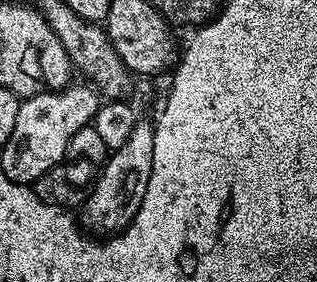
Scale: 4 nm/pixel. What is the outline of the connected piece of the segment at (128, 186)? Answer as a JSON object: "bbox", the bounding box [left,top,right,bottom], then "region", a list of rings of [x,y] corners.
{"bbox":[80,120,153,236],"region":[[[140,120],[134,125],[132,136],[128,136],[128,140],[107,157],[101,167],[102,175],[94,182],[94,191],[85,195],[80,210],[80,222],[87,231],[95,230],[102,234],[98,236],[113,236],[125,230],[136,212],[140,212],[140,204],[144,204],[148,180],[152,176],[153,143],[153,125],[149,121],[146,123],[146,120]]]}

